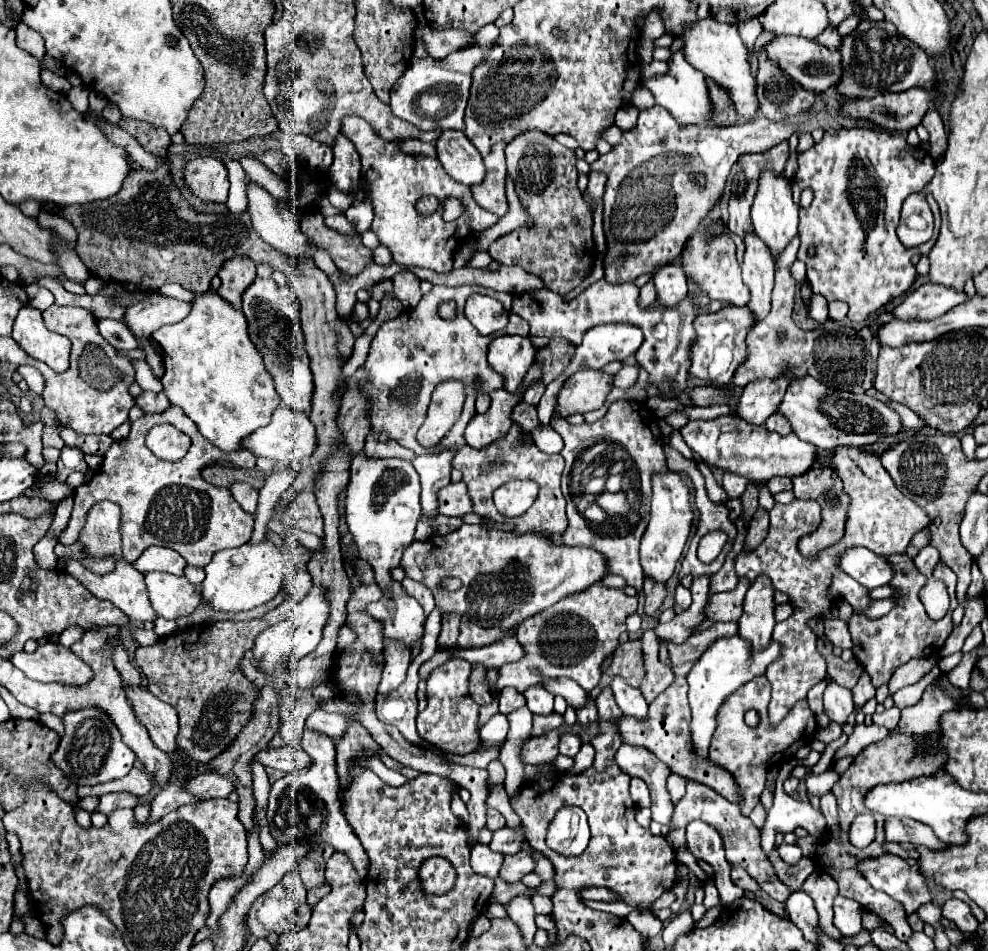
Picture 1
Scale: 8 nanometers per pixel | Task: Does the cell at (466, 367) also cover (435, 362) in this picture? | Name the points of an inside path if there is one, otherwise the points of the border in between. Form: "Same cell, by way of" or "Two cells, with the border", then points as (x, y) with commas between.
Same cell, by way of (451, 369)

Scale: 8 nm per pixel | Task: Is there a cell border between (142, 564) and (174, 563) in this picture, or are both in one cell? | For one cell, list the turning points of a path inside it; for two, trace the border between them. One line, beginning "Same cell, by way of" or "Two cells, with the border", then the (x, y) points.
Same cell, by way of (158, 559)

